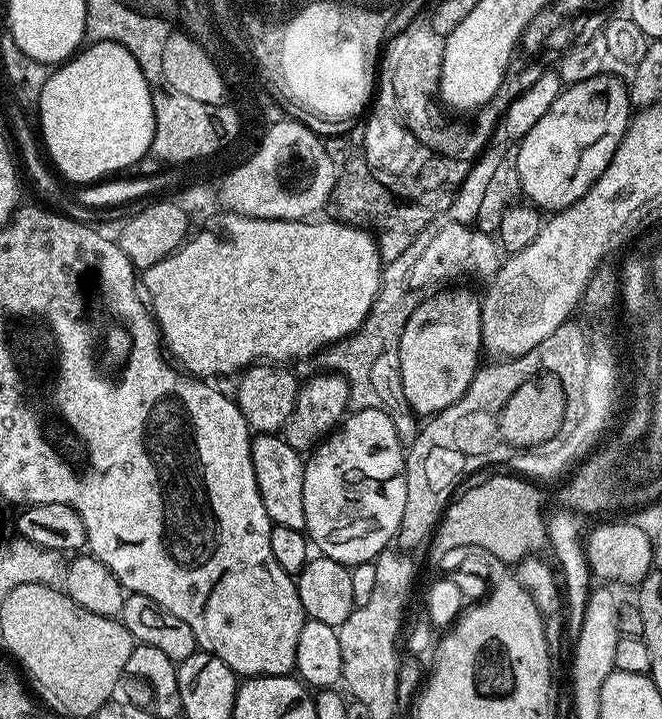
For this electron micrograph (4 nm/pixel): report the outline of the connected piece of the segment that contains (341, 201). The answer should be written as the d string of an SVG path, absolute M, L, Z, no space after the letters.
M354 124L346 134L350 152L348 160L337 173L336 182L324 207L325 215L329 219L341 223L368 224L371 220L381 230L377 237L377 248L383 263L397 263L404 258L404 254L413 244L420 233L436 215L445 215L452 205L454 194L449 188L431 190L419 202L395 200L391 192L374 178L363 147L365 144L365 128L362 124Z

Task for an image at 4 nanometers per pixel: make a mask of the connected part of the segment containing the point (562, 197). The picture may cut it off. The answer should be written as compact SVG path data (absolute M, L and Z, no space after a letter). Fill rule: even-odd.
M601 74L586 82L567 85L554 102L554 106L550 106L550 110L546 110L546 114L538 118L534 130L530 130L530 134L526 134L524 139L519 141L517 148L520 149L516 152L514 167L520 179L521 193L525 197L528 195L527 199L545 213L555 214L578 202L578 198L582 198L586 190L594 186L602 170L606 170L610 158L614 158L614 150L618 150L622 142L630 119L630 88L625 81L623 84L618 77L608 75Z

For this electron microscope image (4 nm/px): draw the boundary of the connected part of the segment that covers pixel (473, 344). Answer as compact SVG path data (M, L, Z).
M460 286L445 287L421 299L402 330L402 394L404 402L420 418L434 416L458 402L482 364L481 297L468 288L456 287Z

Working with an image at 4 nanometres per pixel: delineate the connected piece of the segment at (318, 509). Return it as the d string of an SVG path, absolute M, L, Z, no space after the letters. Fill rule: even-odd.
M361 408L345 415L339 427L316 445L304 466L302 506L306 510L306 535L315 547L316 544L320 547L319 555L349 566L366 564L375 561L395 541L406 505L405 459L406 448L398 442L394 422L382 410L373 408Z

